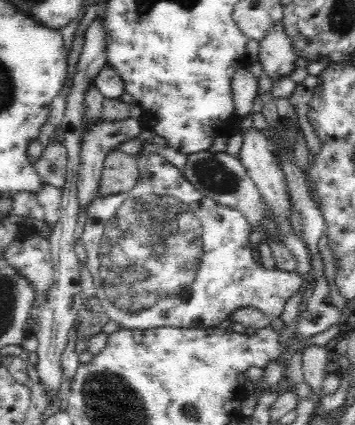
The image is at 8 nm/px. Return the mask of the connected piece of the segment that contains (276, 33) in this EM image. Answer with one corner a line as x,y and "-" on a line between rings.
283,19
276,20
267,32
264,32
263,40
259,44
258,60
263,71
277,81
279,77
289,75
295,68
295,57
293,42
285,31

